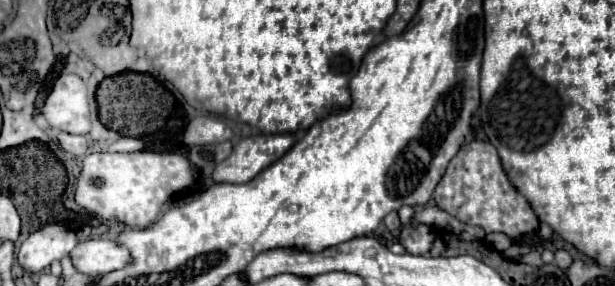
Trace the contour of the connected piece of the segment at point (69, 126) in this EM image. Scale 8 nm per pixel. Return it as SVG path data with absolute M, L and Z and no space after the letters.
M62 73L42 109L50 127L72 135L86 135L90 131L90 111L86 85L78 75Z

